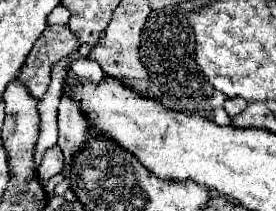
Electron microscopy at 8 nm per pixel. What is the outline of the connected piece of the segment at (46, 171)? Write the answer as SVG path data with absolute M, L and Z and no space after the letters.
M52 146L44 152L44 158L42 158L42 164L38 166L38 178L42 182L42 186L46 186L46 182L62 172L62 166L64 166L64 156L62 156L62 150L60 146Z

